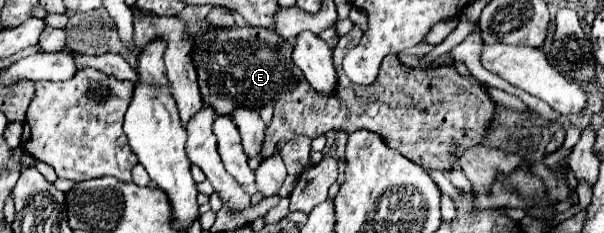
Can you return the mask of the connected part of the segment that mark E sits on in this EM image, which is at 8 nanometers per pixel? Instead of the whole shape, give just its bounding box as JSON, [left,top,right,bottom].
[194,25,496,173]

